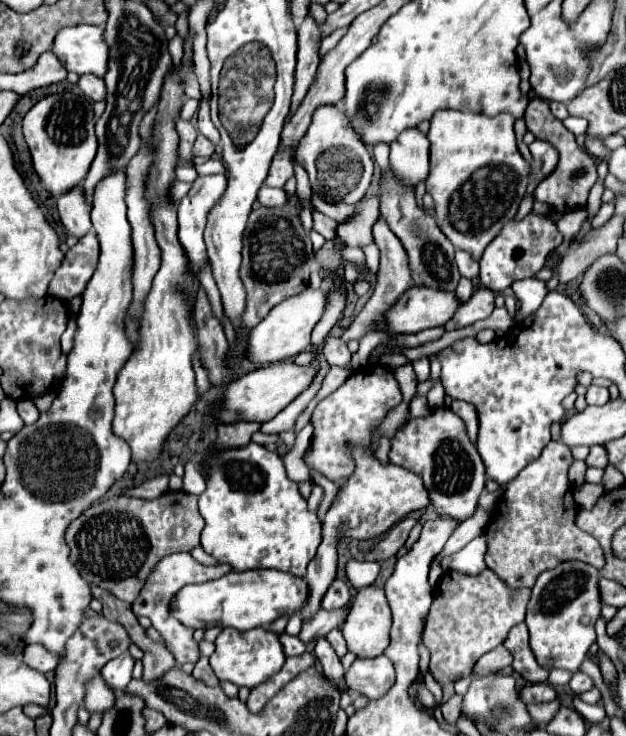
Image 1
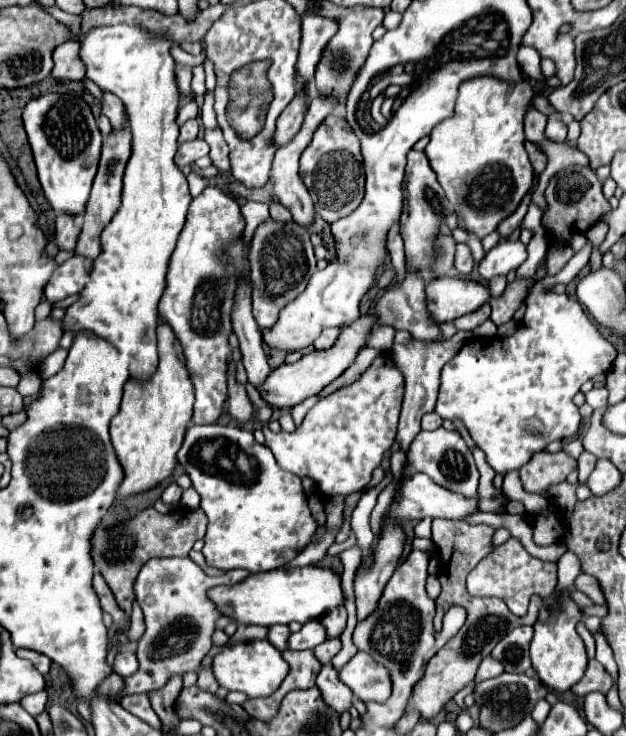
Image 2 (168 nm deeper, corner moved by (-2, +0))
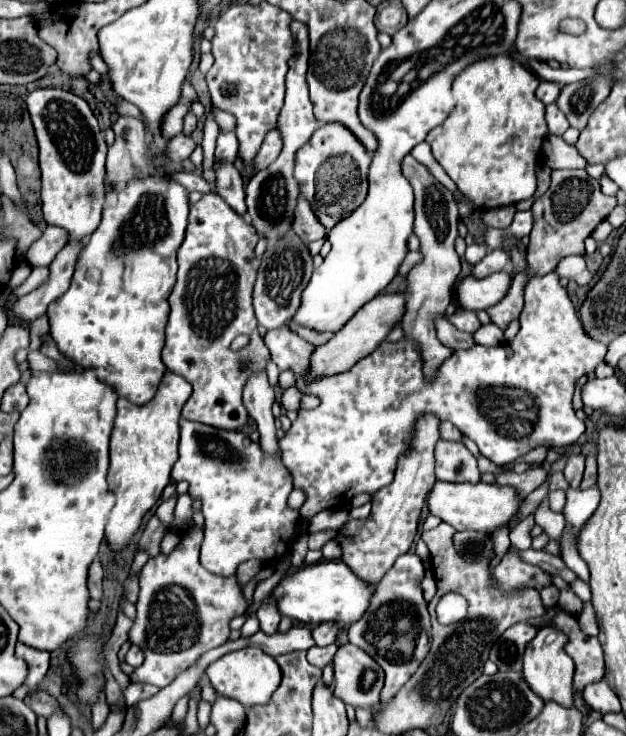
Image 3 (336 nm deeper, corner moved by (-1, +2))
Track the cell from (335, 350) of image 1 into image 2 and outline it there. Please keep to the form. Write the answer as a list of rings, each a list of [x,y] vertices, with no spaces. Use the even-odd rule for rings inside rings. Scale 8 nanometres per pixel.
[[[333,328],[323,330],[321,336],[313,342],[313,346],[317,346],[317,350],[323,350],[323,348],[327,348],[327,346],[333,346],[333,342],[337,340],[337,336],[339,336],[339,330],[333,330]]]

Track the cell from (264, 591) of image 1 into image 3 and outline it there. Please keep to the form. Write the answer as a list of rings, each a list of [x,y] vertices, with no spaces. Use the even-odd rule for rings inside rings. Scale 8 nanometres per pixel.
[[[338,560],[338,562],[306,564],[298,568],[294,574],[284,576],[278,582],[278,586],[270,592],[270,596],[276,596],[280,616],[288,616],[292,620],[314,624],[314,626],[328,620],[338,622],[340,626],[350,626],[352,622],[360,620],[362,614],[366,612],[372,592],[374,586],[356,578],[352,570]]]

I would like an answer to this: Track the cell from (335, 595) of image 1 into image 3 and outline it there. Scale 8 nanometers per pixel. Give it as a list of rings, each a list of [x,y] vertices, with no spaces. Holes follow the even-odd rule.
[[[324,622],[324,624],[318,624],[314,630],[312,630],[312,638],[318,646],[328,646],[328,644],[334,644],[336,640],[336,634],[338,634],[338,624],[336,622]]]

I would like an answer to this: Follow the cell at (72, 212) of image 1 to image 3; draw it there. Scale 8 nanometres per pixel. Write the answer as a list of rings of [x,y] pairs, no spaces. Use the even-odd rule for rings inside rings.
[[[48,226],[42,238],[30,246],[26,260],[30,266],[48,266],[66,244],[68,244],[68,232],[64,232],[64,228],[58,226]]]

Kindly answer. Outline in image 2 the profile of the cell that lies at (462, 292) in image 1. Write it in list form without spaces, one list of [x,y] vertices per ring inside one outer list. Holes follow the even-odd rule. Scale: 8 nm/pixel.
[[[457,244],[455,248],[457,248],[455,250],[455,268],[457,268],[459,274],[467,276],[471,272],[471,268],[475,266],[475,260],[471,256],[471,250],[469,250],[467,244]]]

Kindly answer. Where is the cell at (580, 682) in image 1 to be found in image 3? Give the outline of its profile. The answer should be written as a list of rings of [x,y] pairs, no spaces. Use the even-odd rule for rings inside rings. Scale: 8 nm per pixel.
[[[562,610],[552,618],[552,624],[568,634],[570,642],[566,646],[566,652],[576,662],[576,674],[574,674],[574,688],[584,690],[586,684],[594,684],[604,678],[604,652],[598,642],[598,638],[586,636],[574,614]]]

